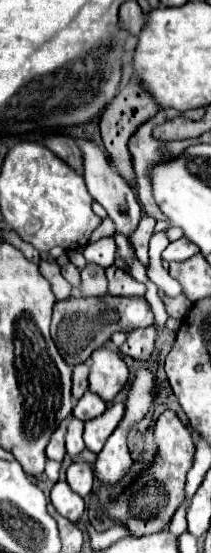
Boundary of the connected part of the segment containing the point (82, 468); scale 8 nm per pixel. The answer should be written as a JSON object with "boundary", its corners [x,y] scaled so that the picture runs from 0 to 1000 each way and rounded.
{"boundary":[[[393,832],[346,835],[318,846],[318,872],[374,897],[412,897],[441,882],[441,846],[431,846],[431,839],[412,839]]]}

